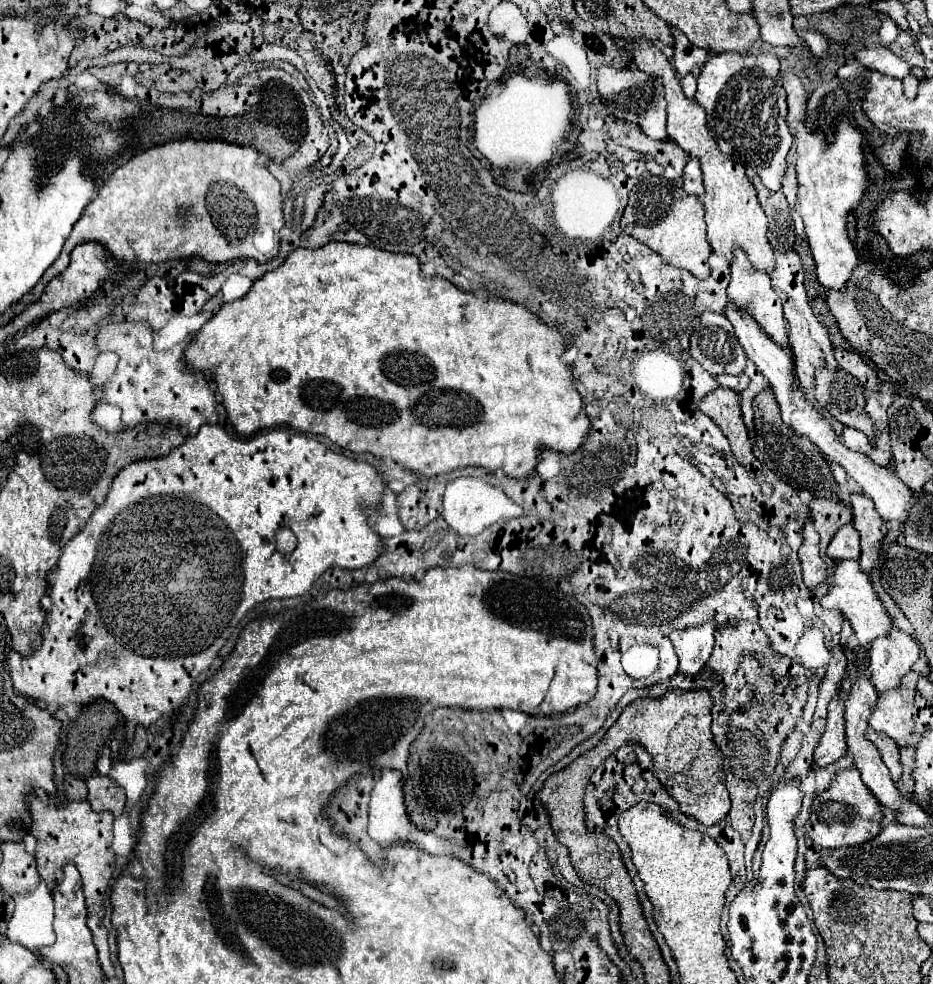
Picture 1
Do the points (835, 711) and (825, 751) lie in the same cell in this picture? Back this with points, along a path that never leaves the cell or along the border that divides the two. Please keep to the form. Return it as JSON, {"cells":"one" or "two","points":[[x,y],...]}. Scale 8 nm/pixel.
{"cells":"one","points":[[839,726],[824,751]]}

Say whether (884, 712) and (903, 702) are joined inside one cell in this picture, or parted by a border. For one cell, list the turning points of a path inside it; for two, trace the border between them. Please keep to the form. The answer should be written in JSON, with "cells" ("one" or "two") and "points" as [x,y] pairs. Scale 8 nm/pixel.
{"cells":"one","points":[[891,705]]}

